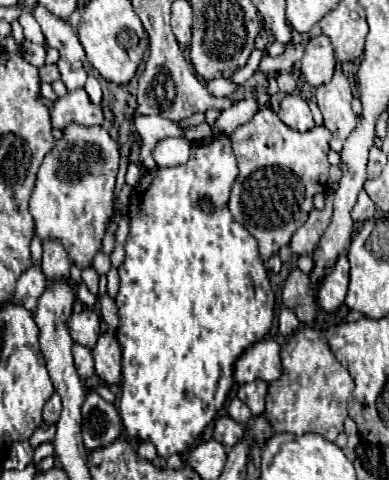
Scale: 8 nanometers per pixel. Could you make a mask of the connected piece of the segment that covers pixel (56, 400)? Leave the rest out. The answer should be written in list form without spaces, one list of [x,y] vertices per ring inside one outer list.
[[[54,393],[54,395],[48,399],[48,403],[44,405],[44,423],[54,425],[54,423],[60,419],[60,407],[62,407],[60,395]]]

